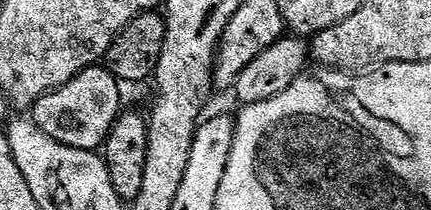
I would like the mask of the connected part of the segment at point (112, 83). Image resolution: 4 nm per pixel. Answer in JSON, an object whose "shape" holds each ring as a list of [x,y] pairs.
{"shape":[[[105,66],[86,68],[64,86],[39,95],[32,109],[34,123],[56,142],[79,148],[85,152],[101,149],[116,122],[118,113],[123,111],[120,81]]]}

